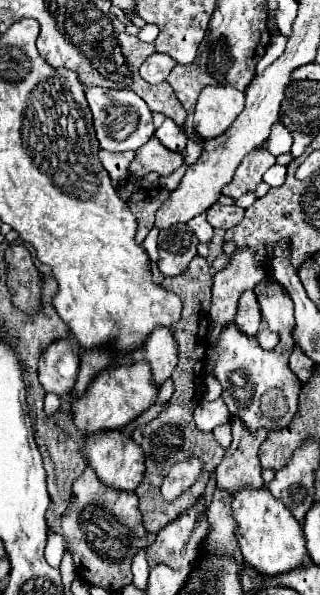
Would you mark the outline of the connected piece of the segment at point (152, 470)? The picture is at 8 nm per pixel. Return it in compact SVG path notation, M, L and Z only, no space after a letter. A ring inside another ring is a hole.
M194 256L194 260L188 264L188 268L174 276L174 278L164 278L162 288L178 294L182 298L184 310L182 310L182 318L178 322L178 326L174 326L174 340L178 344L178 364L172 372L172 380L174 380L174 394L170 398L170 402L166 404L166 408L148 424L138 426L132 432L132 440L136 444L142 446L144 456L146 456L146 474L142 484L136 490L136 496L140 498L140 512L144 518L144 528L150 534L158 534L158 530L162 526L166 526L166 522L174 520L178 514L182 514L188 506L192 506L192 502L196 502L196 498L204 492L204 486L212 474L212 470L216 470L216 466L222 462L224 458L224 448L214 440L214 434L210 432L200 432L194 424L192 412L196 408L196 404L200 404L202 396L204 396L204 388L206 388L206 374L204 374L204 356L206 356L206 326L208 326L208 312L210 312L210 288L212 288L212 276L210 276L210 266L206 262L206 258L202 256ZM190 456L198 456L202 460L202 474L198 478L198 484L188 488L180 498L166 502L160 494L160 486L162 480L166 478L166 474L170 472L170 468Z

